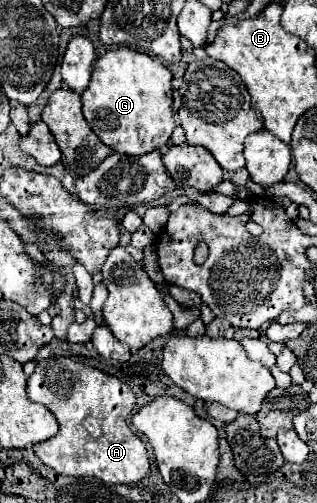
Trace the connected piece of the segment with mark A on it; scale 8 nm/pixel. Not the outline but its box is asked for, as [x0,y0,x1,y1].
[26,357,150,485]

